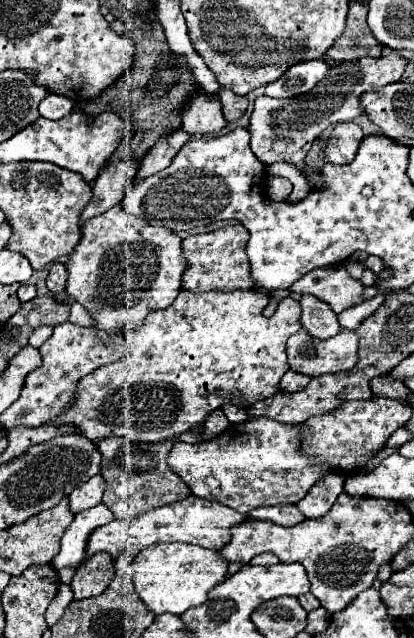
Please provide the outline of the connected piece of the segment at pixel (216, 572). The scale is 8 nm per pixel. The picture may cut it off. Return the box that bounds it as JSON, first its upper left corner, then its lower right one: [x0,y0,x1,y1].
[134,544,228,616]

